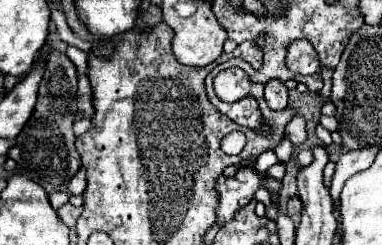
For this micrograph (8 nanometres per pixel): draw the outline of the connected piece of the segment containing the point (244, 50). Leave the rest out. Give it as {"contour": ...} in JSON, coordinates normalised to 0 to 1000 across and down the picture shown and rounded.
{"contour":[[[660,167],[628,176],[628,184],[602,216],[602,233],[634,233],[634,241],[649,249],[668,286],[678,286],[688,265],[688,216]]]}

